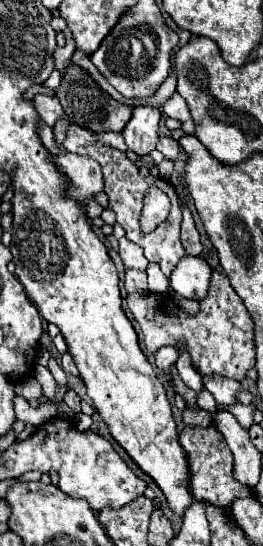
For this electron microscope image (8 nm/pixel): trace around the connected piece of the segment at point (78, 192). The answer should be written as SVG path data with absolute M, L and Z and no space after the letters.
M65 152L55 156L53 164L59 168L63 176L67 176L67 182L69 182L67 196L71 200L81 202L91 194L97 194L103 190L103 176L101 176L99 164L93 158Z

